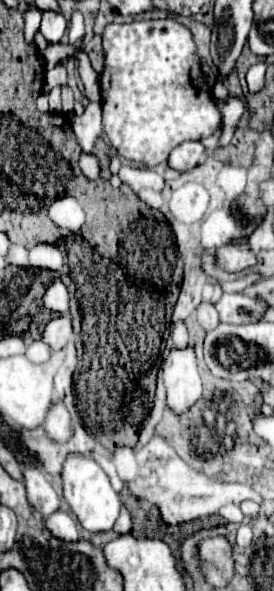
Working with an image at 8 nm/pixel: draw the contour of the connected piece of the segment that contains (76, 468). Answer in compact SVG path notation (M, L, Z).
M71 454L65 460L63 492L65 492L67 504L71 506L79 524L87 532L109 532L109 530L113 530L113 526L119 518L121 500L119 500L119 494L113 490L113 486L109 482L109 476L105 474L105 470L93 458L85 458L81 454Z

